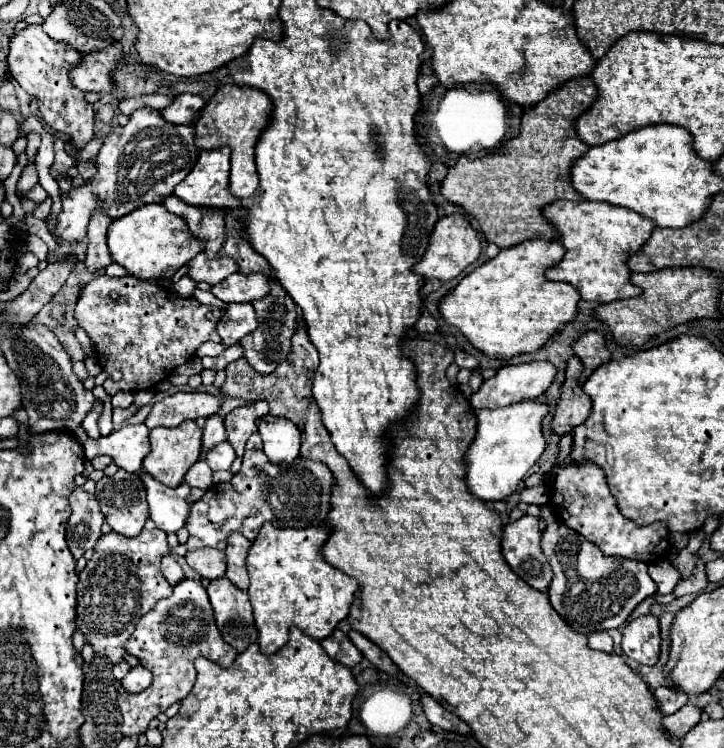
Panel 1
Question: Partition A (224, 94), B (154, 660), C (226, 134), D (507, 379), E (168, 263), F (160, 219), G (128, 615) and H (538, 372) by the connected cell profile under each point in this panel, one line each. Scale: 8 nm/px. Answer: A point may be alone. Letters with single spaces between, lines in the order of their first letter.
A C
B
D H
E F
G

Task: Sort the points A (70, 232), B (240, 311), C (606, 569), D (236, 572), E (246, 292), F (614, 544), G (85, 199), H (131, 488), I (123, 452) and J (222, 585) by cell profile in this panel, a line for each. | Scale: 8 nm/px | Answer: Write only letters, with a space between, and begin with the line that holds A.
A G
B
C
D
E
F
H
I
J

